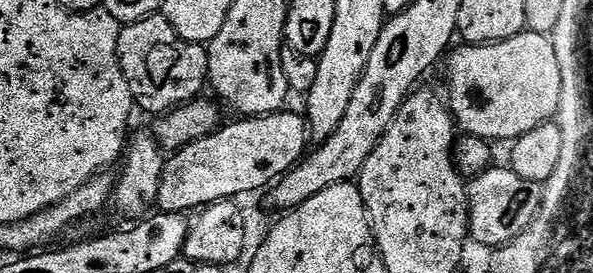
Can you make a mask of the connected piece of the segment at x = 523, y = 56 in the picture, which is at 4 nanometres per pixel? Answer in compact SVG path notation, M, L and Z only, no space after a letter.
M526 31L511 39L493 41L490 45L462 44L460 48L454 48L448 54L444 65L445 81L449 84L447 104L456 128L462 134L481 137L490 143L497 140L516 141L527 131L535 131L535 127L556 118L561 90L559 59L555 59L555 47L546 34Z

